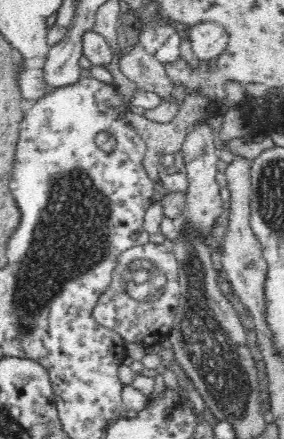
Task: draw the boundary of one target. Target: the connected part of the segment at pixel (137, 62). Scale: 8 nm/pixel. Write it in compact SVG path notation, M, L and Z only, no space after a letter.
M135 45L131 53L121 55L119 67L123 77L129 77L129 81L137 83L139 89L155 93L163 99L169 99L175 89L173 77L165 73L165 65L153 59L141 45Z

